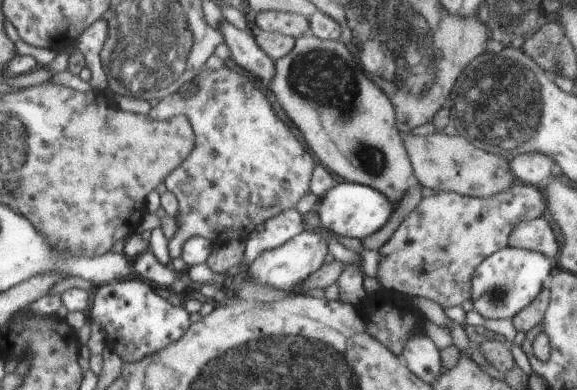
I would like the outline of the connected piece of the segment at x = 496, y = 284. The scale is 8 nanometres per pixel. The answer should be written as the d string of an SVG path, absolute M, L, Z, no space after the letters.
M507 244L484 259L474 271L473 295L470 298L473 310L484 319L511 319L538 296L548 272L550 272L550 262L542 253L510 247Z

